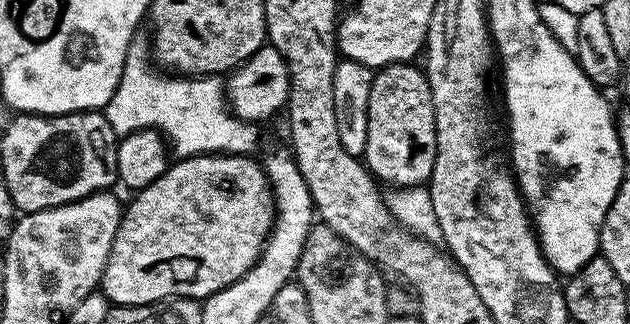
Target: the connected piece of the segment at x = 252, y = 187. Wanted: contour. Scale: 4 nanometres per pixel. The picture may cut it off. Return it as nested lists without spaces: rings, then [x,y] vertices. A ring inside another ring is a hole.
[[[211,154],[209,156],[188,156],[178,158],[160,174],[155,181],[137,193],[138,196],[131,204],[125,205],[122,221],[116,230],[116,238],[112,242],[112,250],[108,254],[108,262],[104,266],[104,274],[100,291],[114,306],[129,306],[131,304],[155,304],[157,300],[164,300],[176,296],[187,296],[189,300],[205,301],[206,297],[216,294],[236,282],[254,265],[262,254],[262,246],[266,237],[274,227],[274,192],[270,188],[270,180],[266,176],[265,167],[254,161],[253,155],[231,156],[229,154]]]

